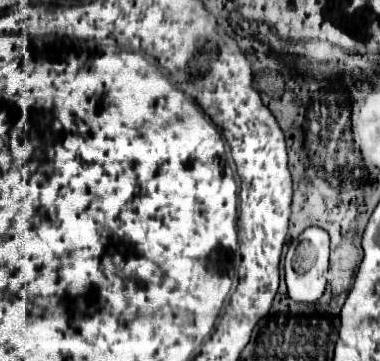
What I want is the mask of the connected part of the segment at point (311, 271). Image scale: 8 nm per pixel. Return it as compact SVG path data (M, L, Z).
M308 227L298 239L290 243L290 249L286 253L286 285L288 285L288 295L294 301L314 303L322 297L326 289L328 247L330 247L330 237L322 227Z

